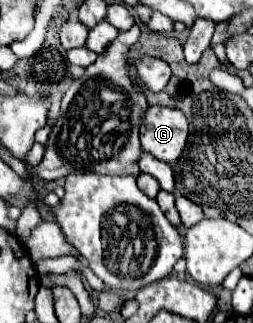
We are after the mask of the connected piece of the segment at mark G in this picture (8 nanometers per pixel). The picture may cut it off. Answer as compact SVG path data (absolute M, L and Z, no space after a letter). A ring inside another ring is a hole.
M148 106L140 126L142 150L150 152L162 162L174 164L188 138L188 120L178 108Z

